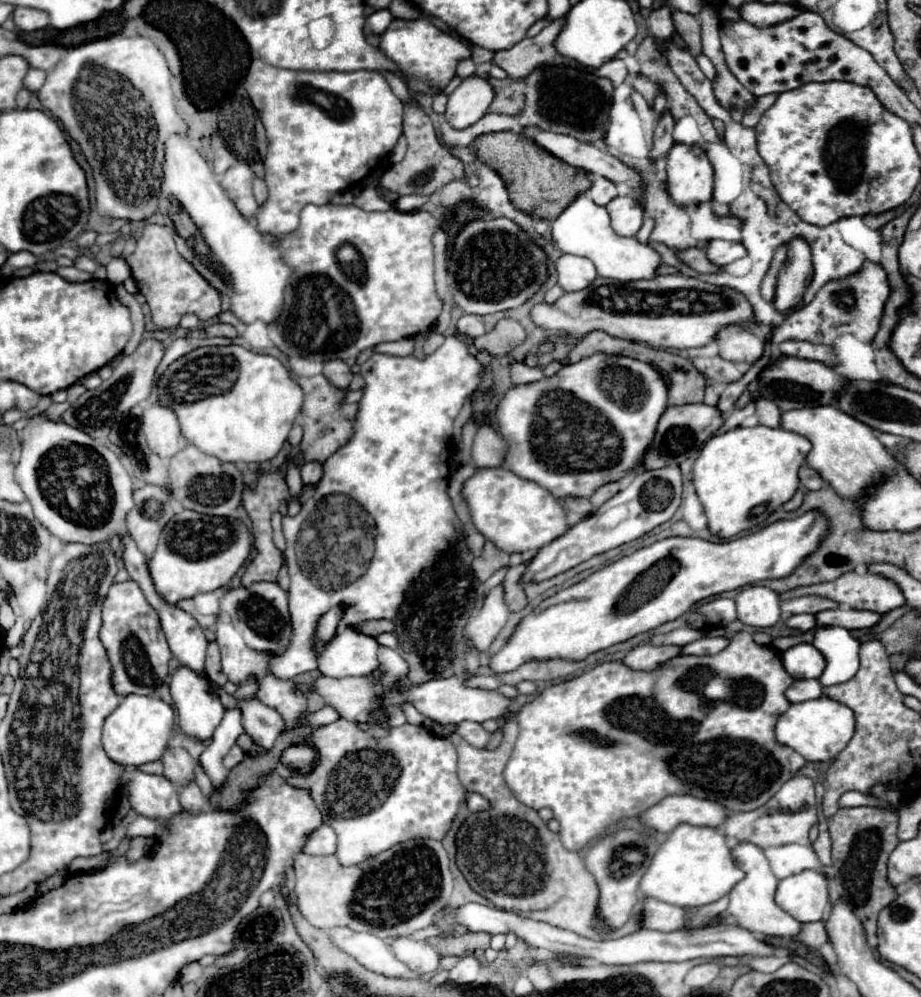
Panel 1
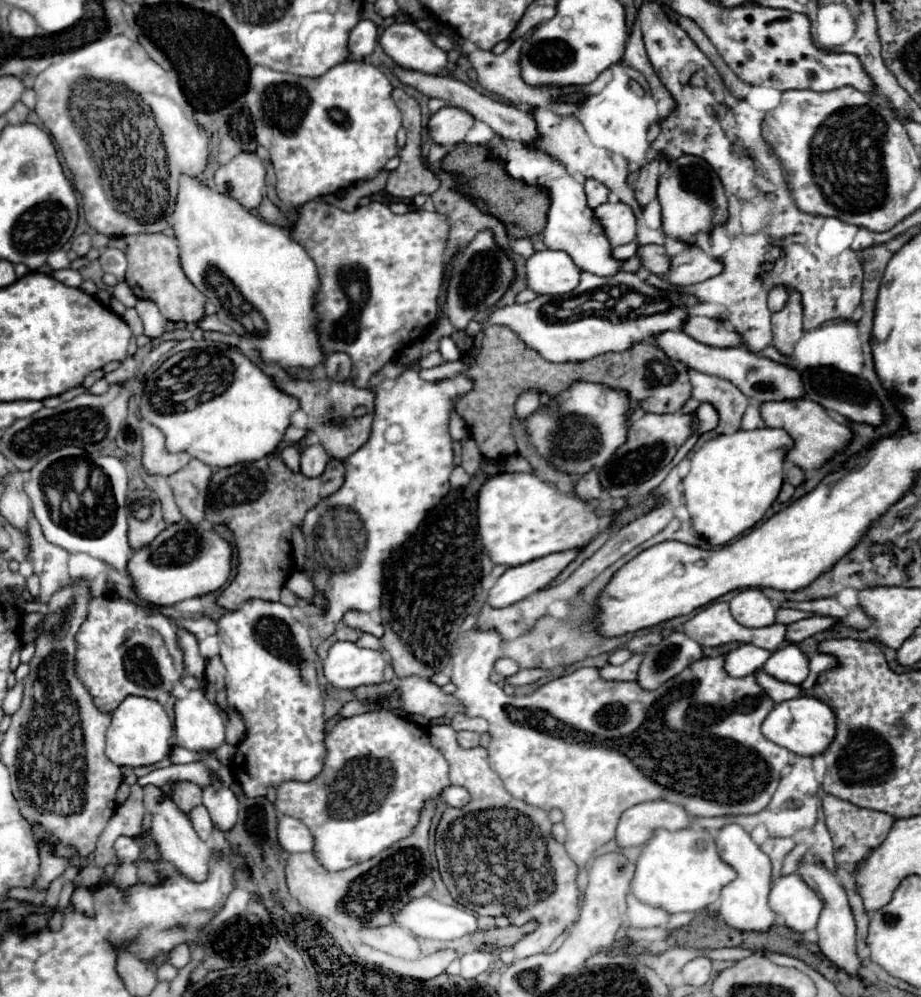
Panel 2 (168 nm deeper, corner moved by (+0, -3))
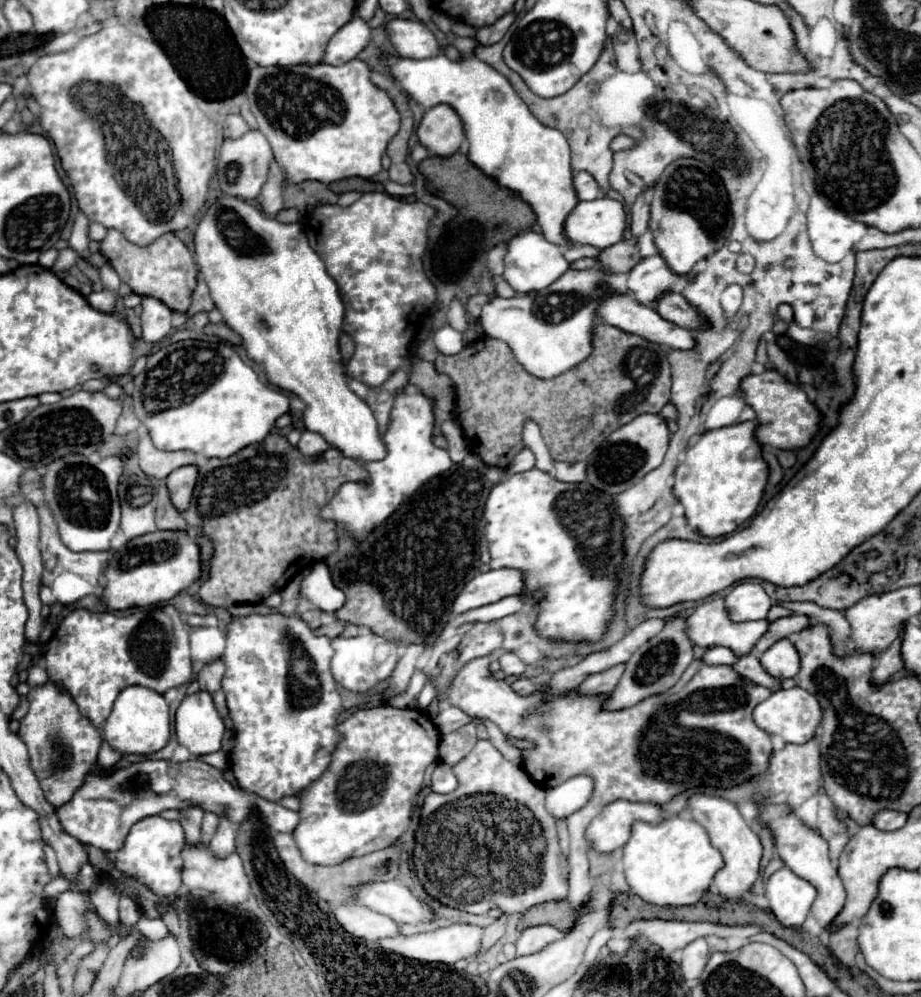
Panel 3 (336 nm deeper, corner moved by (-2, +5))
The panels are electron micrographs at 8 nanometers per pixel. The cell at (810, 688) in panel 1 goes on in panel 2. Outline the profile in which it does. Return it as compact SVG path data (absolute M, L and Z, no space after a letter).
M763 669L757 671L757 683L763 687L763 691L775 701L775 703L783 703L789 699L797 699L797 697L805 697L807 693L799 687L799 685L791 685L791 683L783 683L771 675L767 675Z

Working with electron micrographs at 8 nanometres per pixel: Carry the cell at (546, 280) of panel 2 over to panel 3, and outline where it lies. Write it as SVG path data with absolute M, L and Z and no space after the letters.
M519 233L507 241L507 253L505 253L505 271L503 279L517 291L517 293L533 293L541 291L543 287L551 285L555 279L559 279L567 269L569 261L563 257L559 245L549 243L541 233Z

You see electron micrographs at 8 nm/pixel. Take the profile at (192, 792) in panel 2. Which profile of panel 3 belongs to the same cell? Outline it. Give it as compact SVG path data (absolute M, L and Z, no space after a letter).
M187 807L181 811L181 825L185 829L185 835L187 835L187 841L191 845L195 843L201 843L201 837L199 837L199 831L201 831L201 819L203 819L203 809L201 807Z

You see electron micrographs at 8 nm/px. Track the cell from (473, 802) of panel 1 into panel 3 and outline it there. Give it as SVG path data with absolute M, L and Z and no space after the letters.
M437 763L433 775L431 775L431 791L435 793L451 793L457 787L457 779L455 773L449 765L445 763Z

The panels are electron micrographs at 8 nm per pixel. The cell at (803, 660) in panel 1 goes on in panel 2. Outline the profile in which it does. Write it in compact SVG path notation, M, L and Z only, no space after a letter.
M787 645L777 649L763 669L779 681L801 685L809 675L809 659L797 645Z

